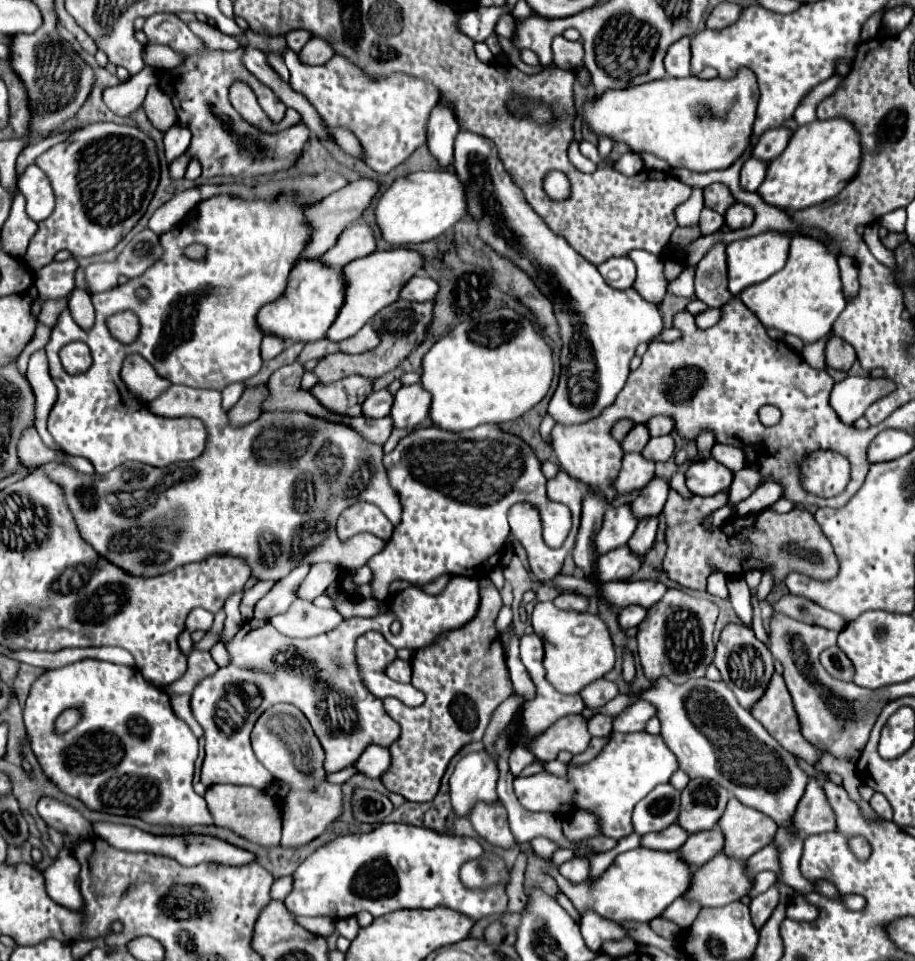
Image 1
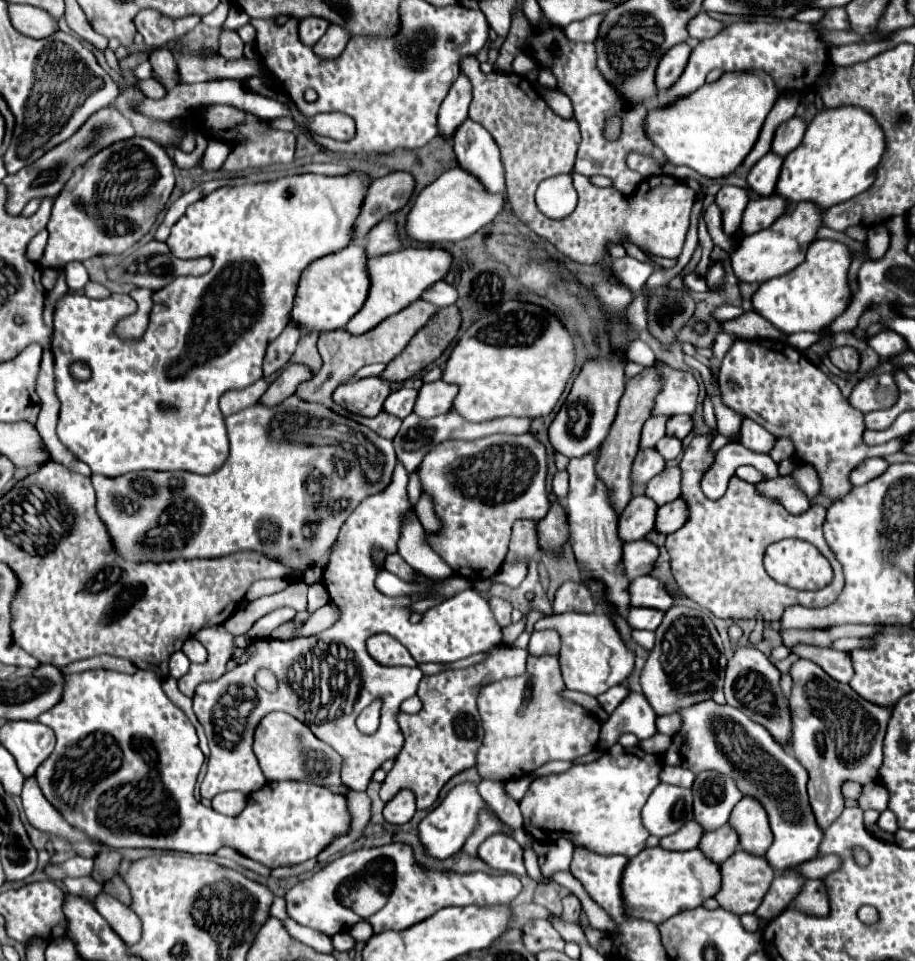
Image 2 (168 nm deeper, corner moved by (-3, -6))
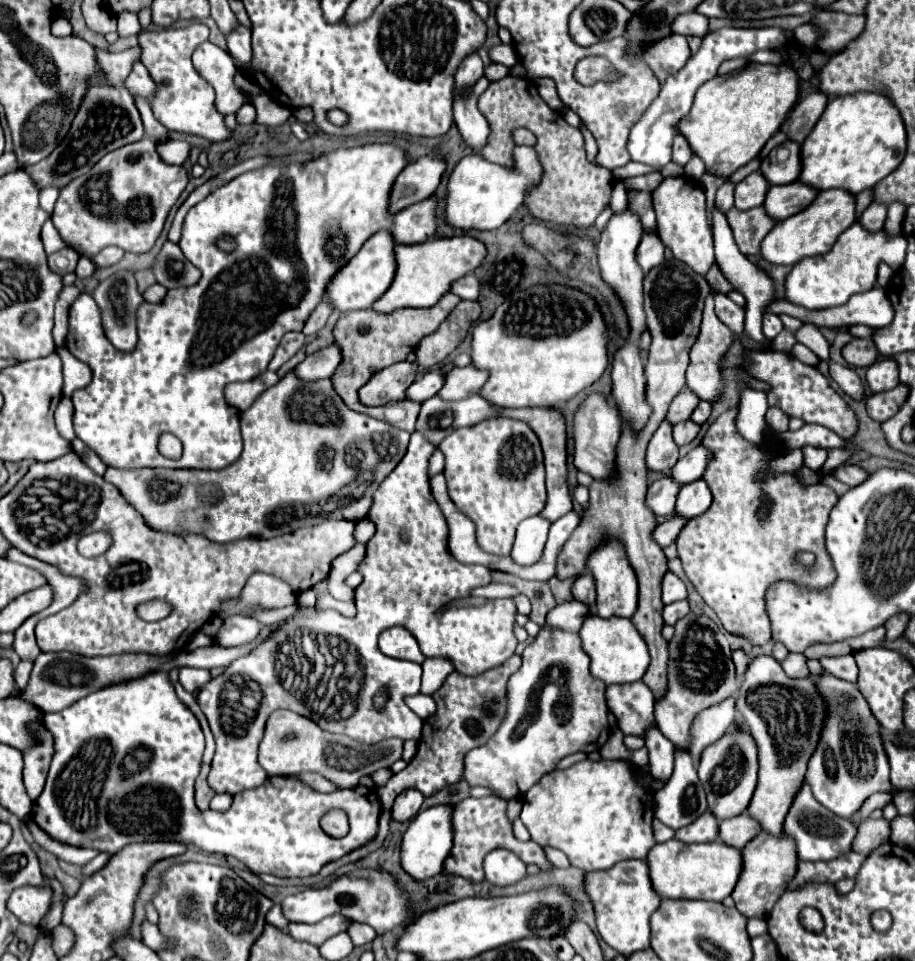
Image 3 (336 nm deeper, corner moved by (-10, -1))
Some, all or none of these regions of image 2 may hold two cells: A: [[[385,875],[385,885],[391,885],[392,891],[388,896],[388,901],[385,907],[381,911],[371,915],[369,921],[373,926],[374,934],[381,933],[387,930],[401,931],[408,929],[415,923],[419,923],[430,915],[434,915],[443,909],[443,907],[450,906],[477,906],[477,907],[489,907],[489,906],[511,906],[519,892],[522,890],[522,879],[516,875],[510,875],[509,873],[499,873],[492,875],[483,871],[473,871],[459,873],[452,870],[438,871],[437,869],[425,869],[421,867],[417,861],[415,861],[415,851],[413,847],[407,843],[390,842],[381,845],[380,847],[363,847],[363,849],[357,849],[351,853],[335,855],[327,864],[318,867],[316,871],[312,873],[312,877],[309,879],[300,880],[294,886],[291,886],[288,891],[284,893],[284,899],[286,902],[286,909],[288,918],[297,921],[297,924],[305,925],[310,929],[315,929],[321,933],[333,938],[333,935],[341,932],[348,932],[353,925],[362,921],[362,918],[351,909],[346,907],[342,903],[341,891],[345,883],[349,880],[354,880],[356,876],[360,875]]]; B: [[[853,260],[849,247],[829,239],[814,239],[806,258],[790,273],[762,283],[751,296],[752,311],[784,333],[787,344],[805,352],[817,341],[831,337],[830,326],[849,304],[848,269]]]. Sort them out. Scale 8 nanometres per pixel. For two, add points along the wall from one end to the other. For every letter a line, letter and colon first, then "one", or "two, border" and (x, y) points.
A: one
B: two, border (786, 336), (790, 333), (807, 331), (814, 332), (818, 340)

